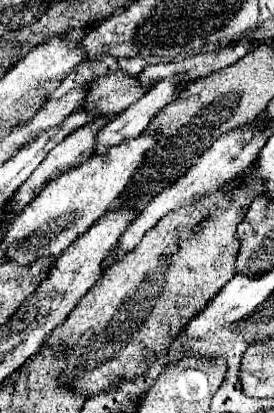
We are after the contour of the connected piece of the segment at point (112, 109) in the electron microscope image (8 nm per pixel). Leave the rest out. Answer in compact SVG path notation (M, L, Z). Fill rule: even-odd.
M122 71L108 73L106 77L98 77L90 83L82 107L98 107L96 119L112 117L138 101L146 93L146 89L148 87L140 85L132 75L126 75Z

